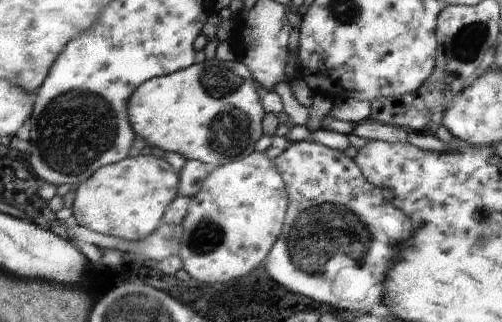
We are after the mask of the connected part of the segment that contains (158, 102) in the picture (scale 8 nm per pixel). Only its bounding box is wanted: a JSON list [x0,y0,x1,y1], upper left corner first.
[130,61,266,167]

